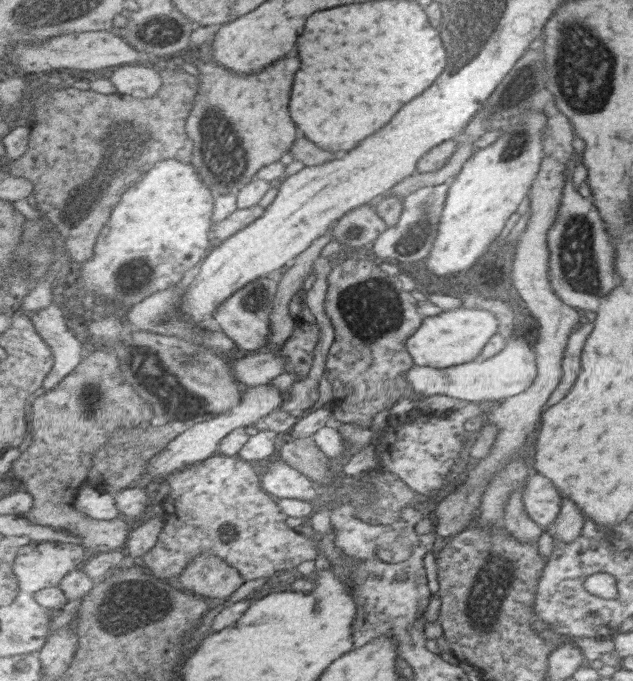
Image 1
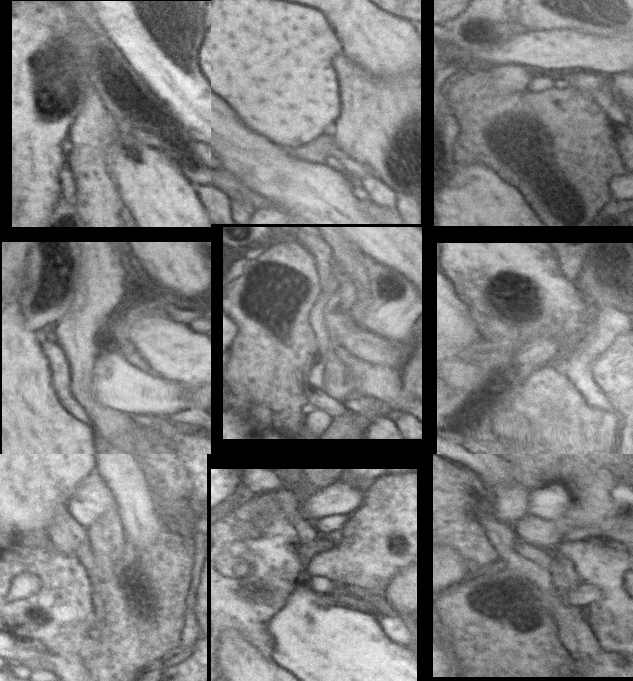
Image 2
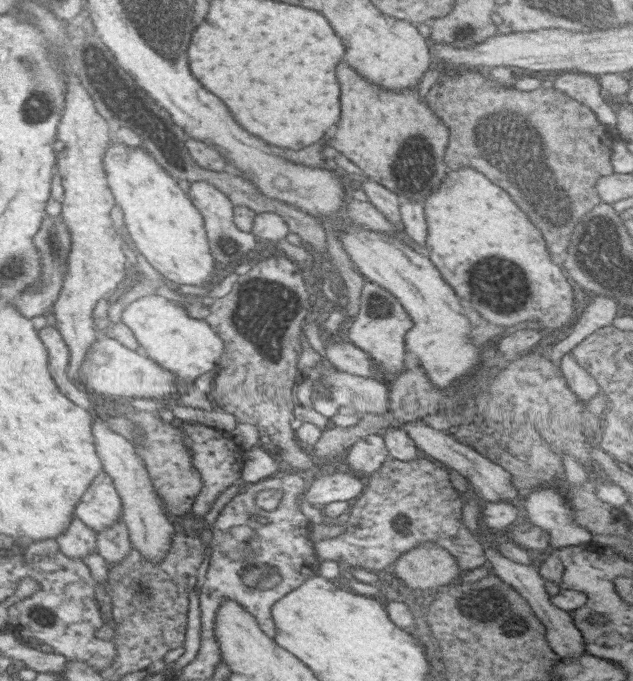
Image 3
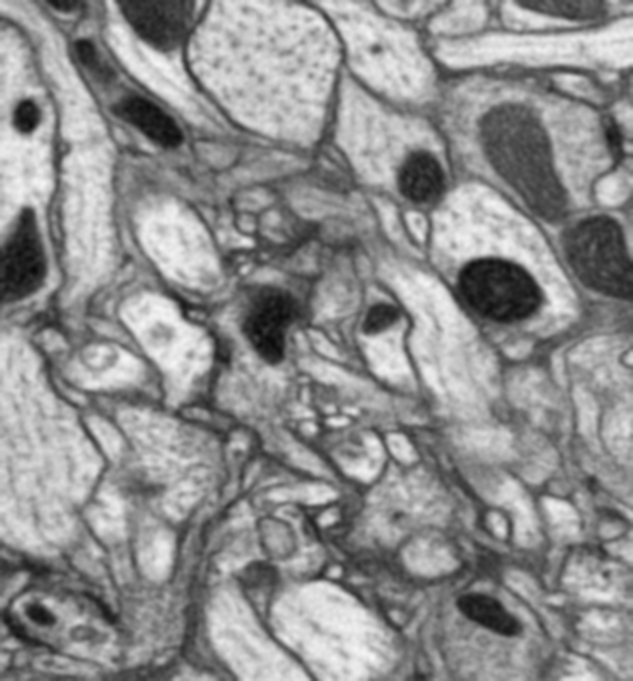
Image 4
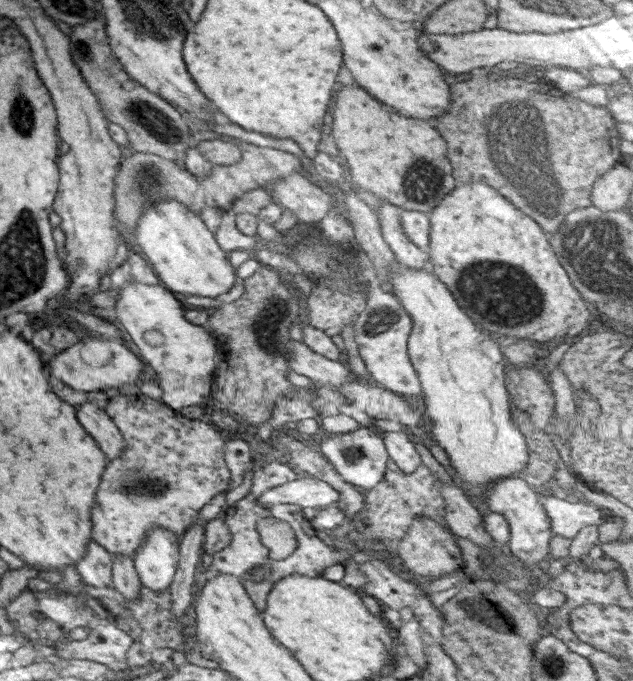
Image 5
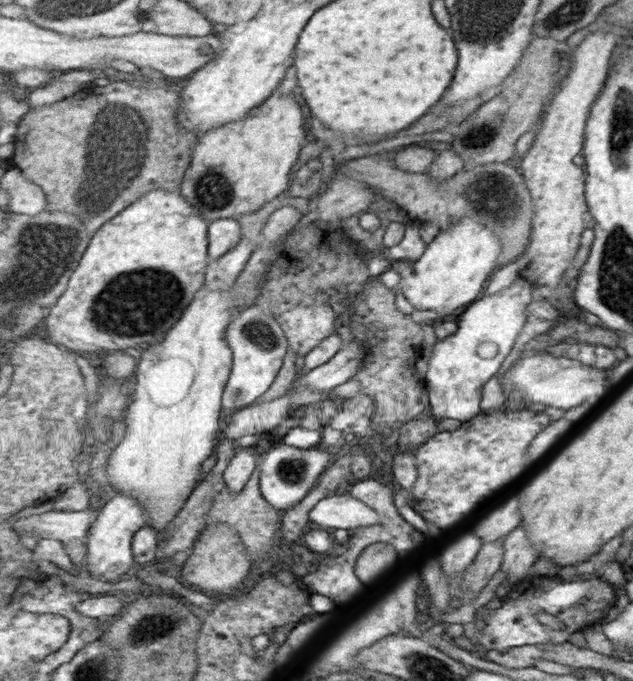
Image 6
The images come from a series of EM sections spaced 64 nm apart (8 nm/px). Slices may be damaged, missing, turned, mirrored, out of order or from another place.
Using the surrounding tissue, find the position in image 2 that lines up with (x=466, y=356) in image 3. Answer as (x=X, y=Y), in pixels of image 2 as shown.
(x=481, y=372)

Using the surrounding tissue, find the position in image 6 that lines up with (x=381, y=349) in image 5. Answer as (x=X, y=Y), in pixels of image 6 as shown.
(x=260, y=361)

